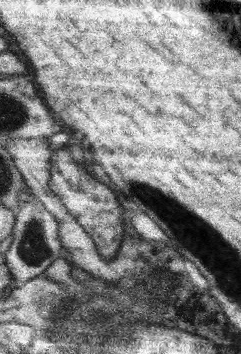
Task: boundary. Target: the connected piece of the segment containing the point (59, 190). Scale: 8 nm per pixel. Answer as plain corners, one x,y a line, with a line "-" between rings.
59,148
53,152
49,187
60,198
64,208
95,242
96,251
106,261
114,261
124,237
124,210
114,192
95,176
84,170
72,155
73,149

